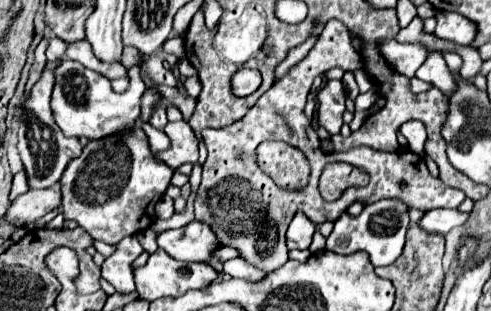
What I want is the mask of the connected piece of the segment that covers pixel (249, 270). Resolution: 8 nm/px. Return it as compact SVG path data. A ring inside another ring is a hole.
M242 258L226 260L226 262L224 262L224 272L230 274L232 278L244 278L244 280L248 280L248 282L258 282L258 280L262 280L262 276L264 276L262 270L250 266L250 264L248 264L246 260L242 260Z

